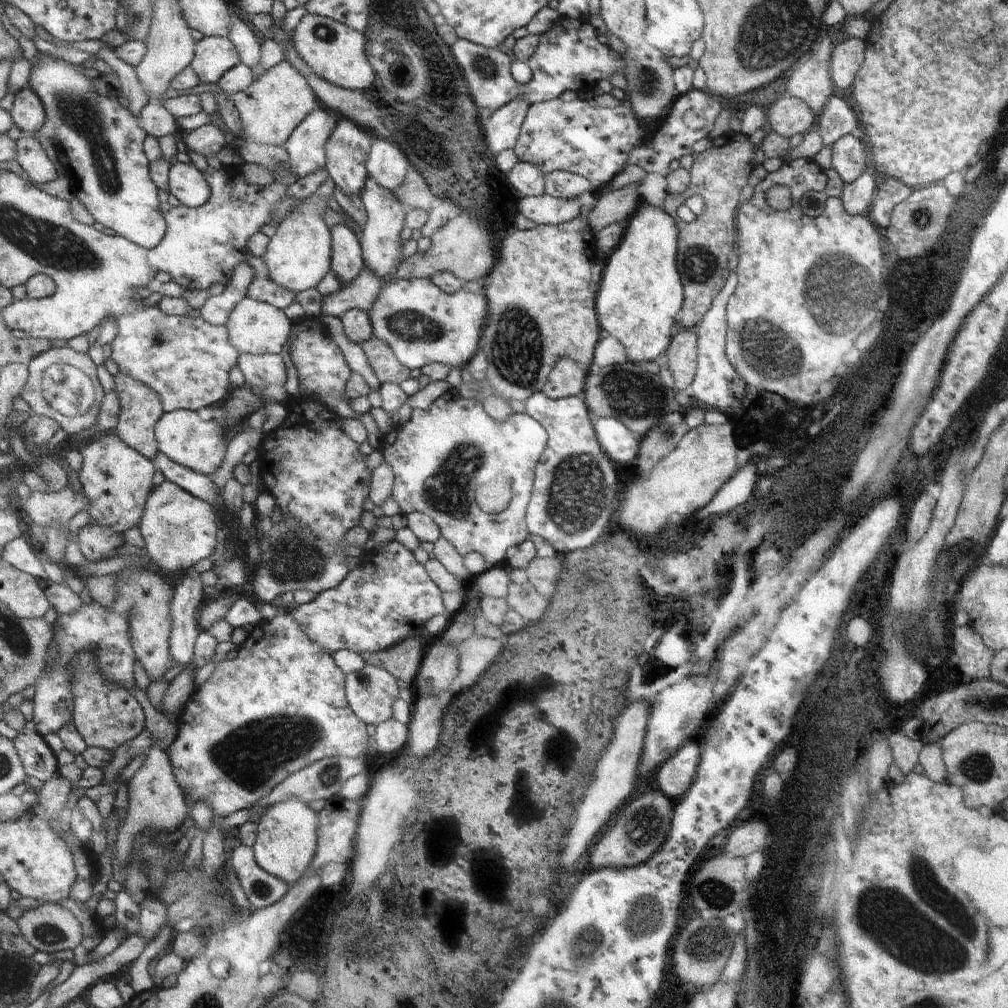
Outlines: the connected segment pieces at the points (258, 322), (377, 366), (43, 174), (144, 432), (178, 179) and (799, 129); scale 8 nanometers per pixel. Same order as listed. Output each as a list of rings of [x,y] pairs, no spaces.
[[[246,298],[237,303],[226,327],[229,330],[229,342],[240,354],[278,355],[291,341],[294,325],[285,312],[272,303]]]
[[[371,337],[367,342],[360,344],[360,348],[381,385],[385,382],[401,384],[403,380],[409,378],[411,370],[397,358],[389,343],[383,342],[380,338]]]
[[[19,137],[15,142],[17,142],[15,161],[33,181],[39,184],[49,184],[57,180],[54,163],[49,160],[45,148],[37,139]]]
[[[120,371],[115,377],[116,391],[121,399],[122,411],[120,422],[117,425],[117,432],[129,446],[132,446],[137,452],[145,455],[147,458],[155,460],[160,452],[160,446],[156,437],[156,426],[164,416],[164,403],[161,402],[161,396],[143,382],[137,382],[133,376],[127,376]]]
[[[175,162],[170,166],[169,191],[183,205],[195,208],[203,206],[212,195],[212,185],[205,178],[204,171],[199,170],[197,166],[191,163]]]
[[[783,96],[773,104],[764,108],[766,113],[766,129],[779,134],[783,138],[806,133],[814,128],[815,116],[803,100]]]

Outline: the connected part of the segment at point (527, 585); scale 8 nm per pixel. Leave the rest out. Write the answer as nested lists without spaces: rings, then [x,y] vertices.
[[[529,580],[517,584],[510,582],[508,595],[505,599],[510,604],[510,608],[520,614],[525,622],[527,620],[529,622],[541,620],[550,602],[539,594],[539,591]]]

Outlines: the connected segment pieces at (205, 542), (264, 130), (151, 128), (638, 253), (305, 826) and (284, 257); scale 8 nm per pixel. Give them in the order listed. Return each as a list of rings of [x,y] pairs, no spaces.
[[[167,480],[154,487],[141,518],[141,534],[147,544],[148,556],[156,569],[172,575],[179,575],[203,558],[209,558],[215,552],[220,527],[219,512],[207,500],[201,500]]]
[[[283,61],[257,78],[247,90],[231,96],[245,130],[248,141],[265,146],[282,147],[296,128],[321,106],[309,79],[293,63]]]
[[[149,102],[140,111],[139,124],[155,138],[180,136],[180,126],[175,115],[169,112],[161,102]]]
[[[643,200],[639,202],[637,212],[629,218],[629,228],[621,244],[607,257],[606,270],[598,289],[597,314],[604,335],[621,340],[630,362],[642,364],[656,361],[672,345],[673,326],[685,302],[684,282],[677,266],[679,241],[680,230],[672,215],[661,206],[653,206]]]
[[[292,796],[270,806],[258,821],[258,826],[256,844],[252,846],[257,862],[269,874],[293,887],[308,872],[316,857],[320,813],[315,812],[308,802]]]
[[[328,177],[324,183],[311,195],[301,199],[301,208],[291,210],[285,215],[285,220],[276,225],[276,232],[271,237],[269,250],[264,256],[265,264],[269,266],[271,278],[285,286],[287,290],[303,292],[316,288],[332,271],[333,240],[325,216],[329,212],[329,200],[335,196],[335,181]]]

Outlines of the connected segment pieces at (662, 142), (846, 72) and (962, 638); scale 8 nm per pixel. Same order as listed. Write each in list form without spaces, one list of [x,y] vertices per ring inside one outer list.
[[[691,88],[687,94],[679,95],[664,118],[663,124],[657,130],[652,148],[647,148],[644,145],[636,146],[633,148],[633,152],[629,154],[628,164],[641,166],[647,172],[657,172],[667,176],[670,173],[670,162],[691,155],[693,142],[707,138],[713,129],[715,118],[723,108],[722,103],[721,99],[709,94],[706,90],[697,91]]]
[[[849,37],[834,46],[829,60],[829,76],[835,88],[847,88],[854,82],[864,59],[864,40]]]
[[[969,625],[955,627],[950,640],[950,654],[963,680],[989,679],[989,662],[994,650],[985,648],[981,637]]]

